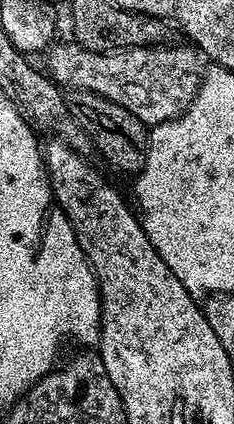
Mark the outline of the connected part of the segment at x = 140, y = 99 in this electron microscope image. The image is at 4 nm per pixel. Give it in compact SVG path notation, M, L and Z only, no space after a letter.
M74 41L58 43L46 52L45 71L60 88L91 91L95 95L105 97L129 109L129 113L133 113L133 117L137 117L144 125L176 119L194 101L199 91L200 56L190 46L129 47L125 51L108 53L87 51Z

